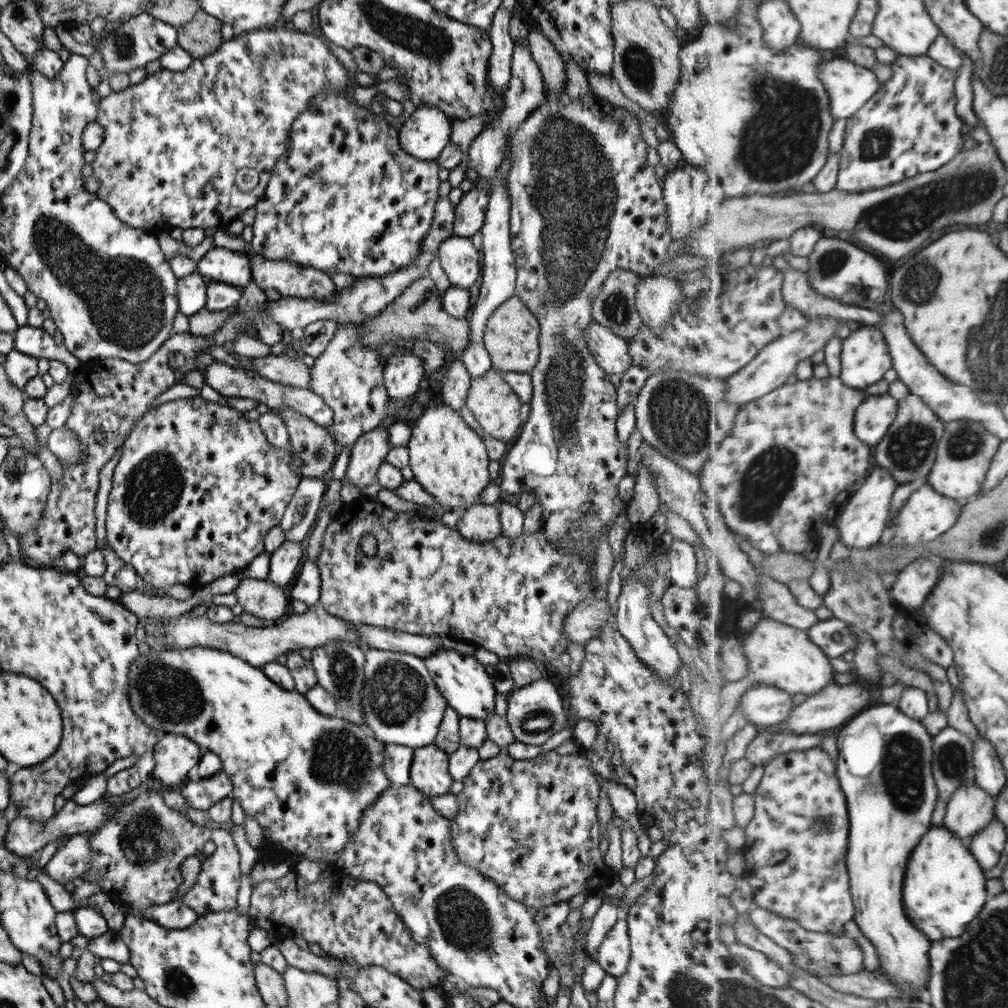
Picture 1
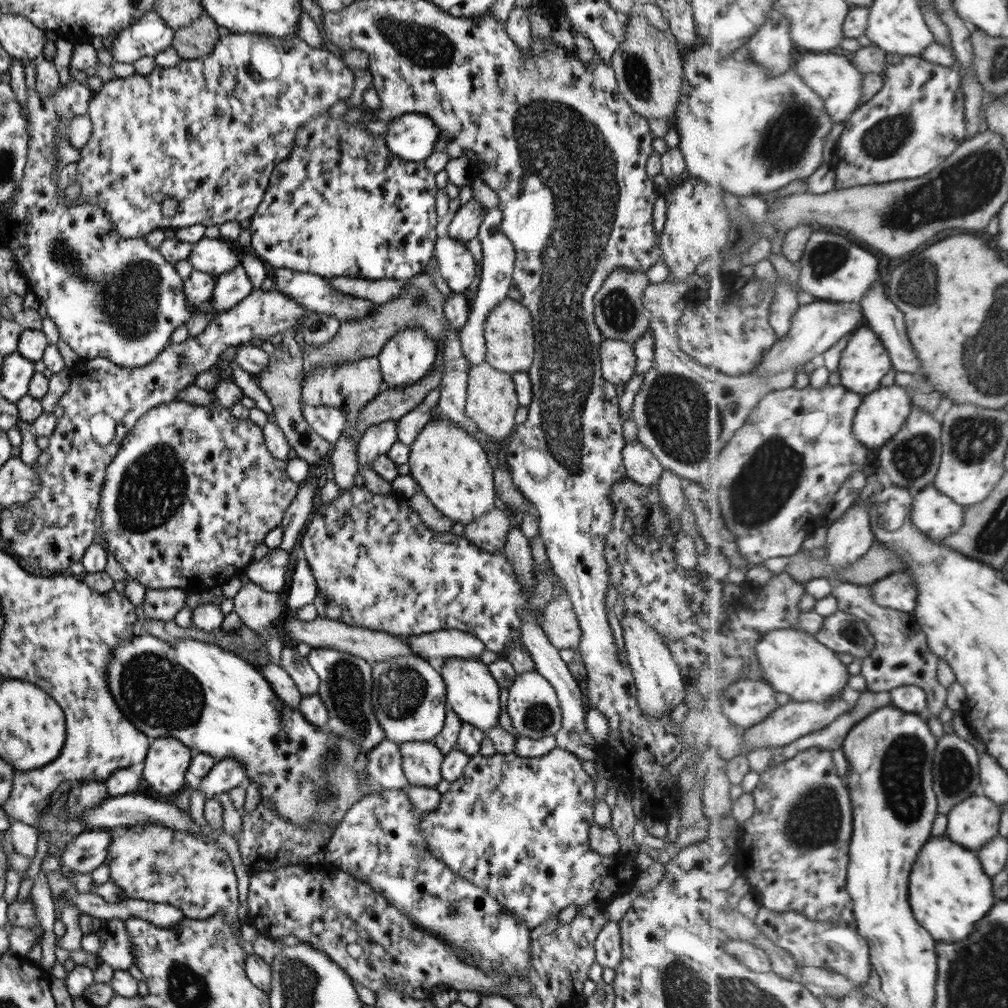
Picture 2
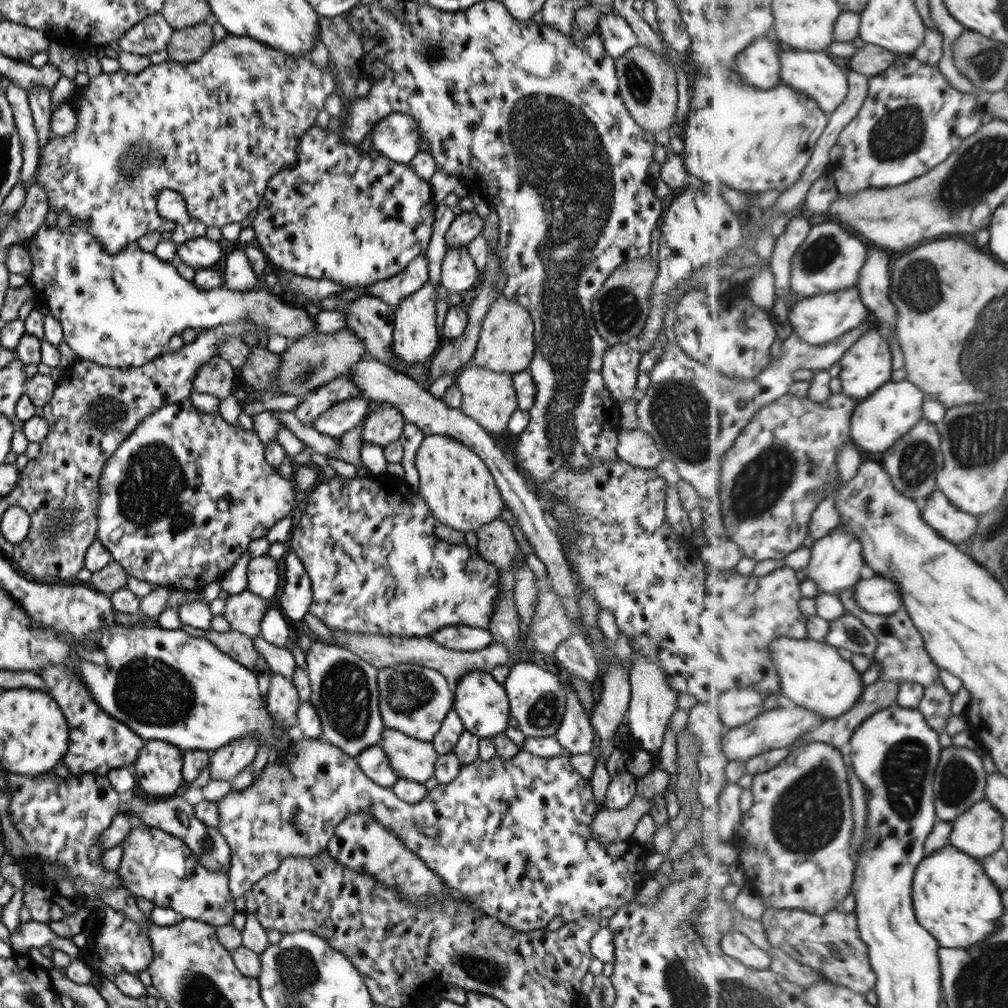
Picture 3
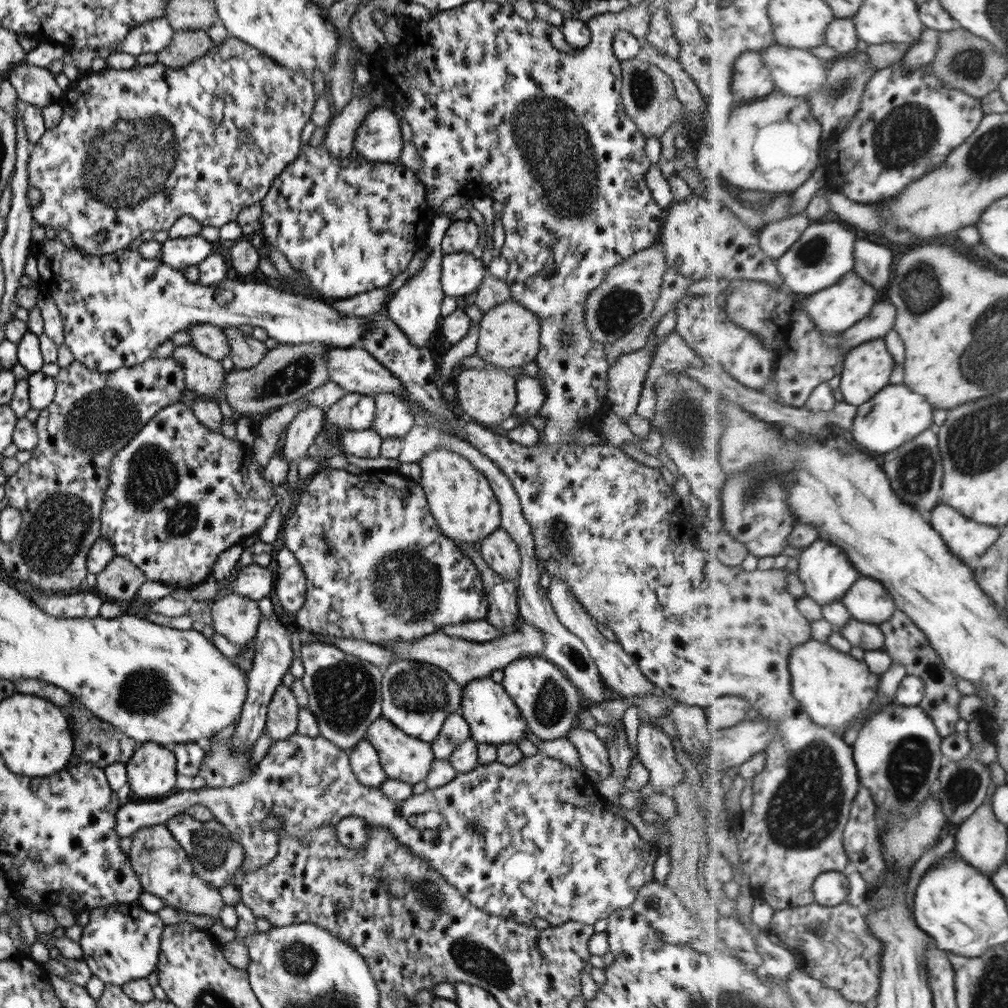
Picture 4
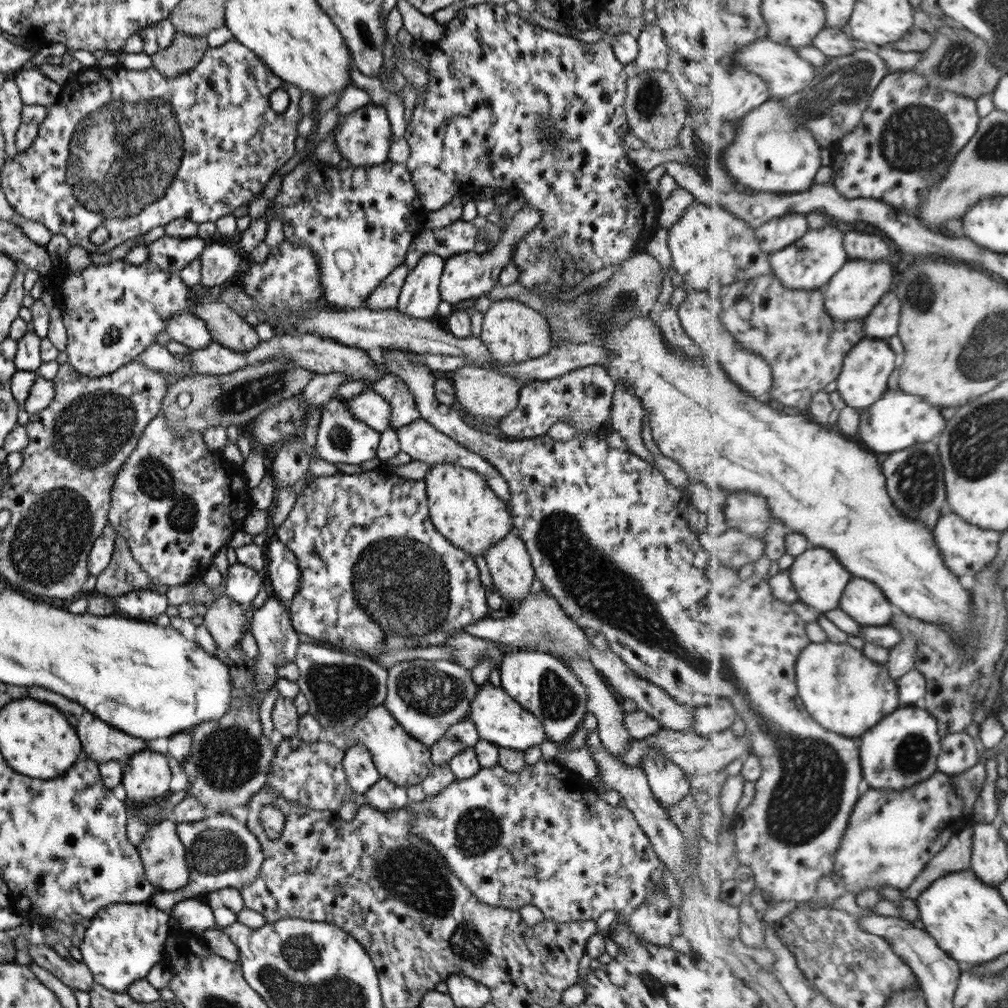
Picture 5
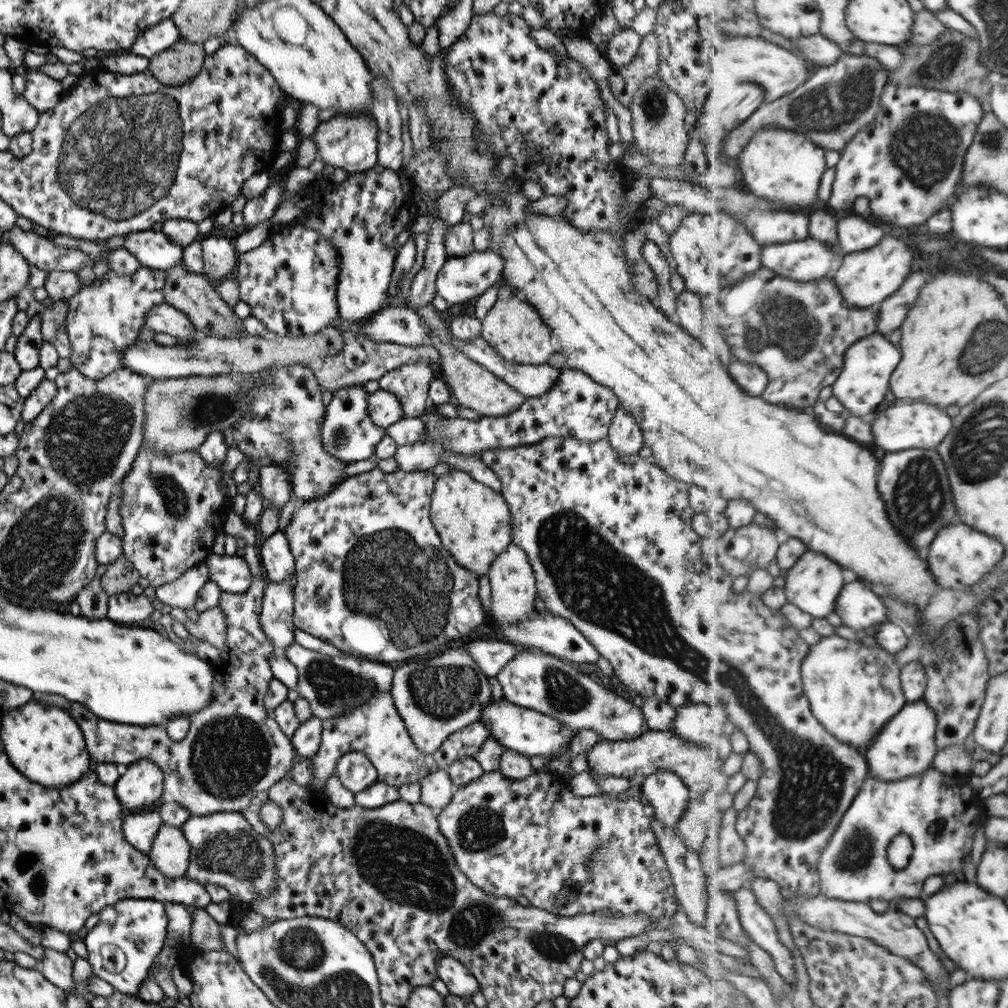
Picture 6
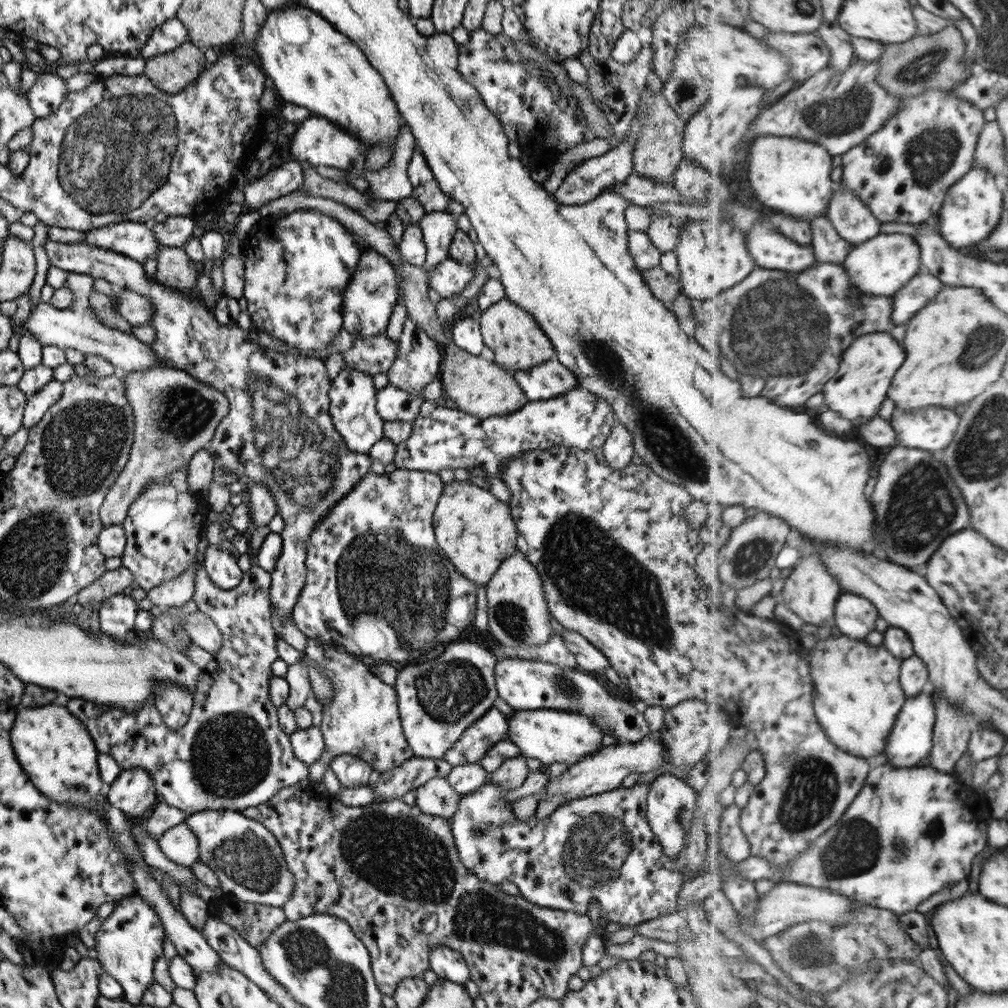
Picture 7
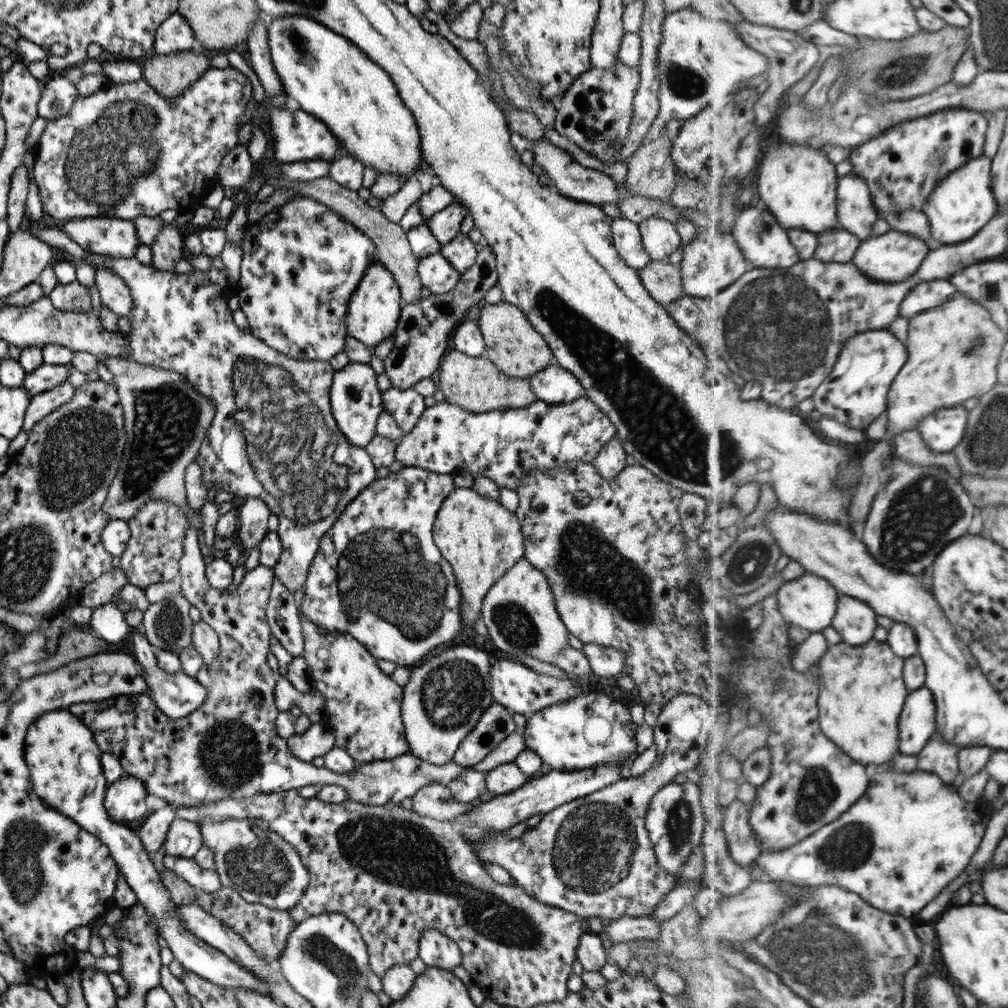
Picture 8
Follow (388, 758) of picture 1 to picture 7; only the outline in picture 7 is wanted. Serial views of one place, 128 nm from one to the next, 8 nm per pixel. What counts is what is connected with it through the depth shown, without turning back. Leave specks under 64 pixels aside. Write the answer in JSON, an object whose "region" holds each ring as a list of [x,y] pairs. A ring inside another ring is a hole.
{"region":[[[350,754],[334,757],[329,766],[342,786],[346,787],[364,787],[374,774],[373,768],[365,760]]]}

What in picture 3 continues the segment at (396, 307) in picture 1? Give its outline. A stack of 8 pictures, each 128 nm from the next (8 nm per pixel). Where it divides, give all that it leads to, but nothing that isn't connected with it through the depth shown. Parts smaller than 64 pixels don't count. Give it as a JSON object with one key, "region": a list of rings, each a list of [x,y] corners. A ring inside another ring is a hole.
{"region":[[[347,327],[332,334],[307,332],[279,354],[281,363],[275,386],[284,395],[308,395],[315,388],[324,386],[339,375],[348,374],[351,364],[360,360],[365,353],[361,338]]]}

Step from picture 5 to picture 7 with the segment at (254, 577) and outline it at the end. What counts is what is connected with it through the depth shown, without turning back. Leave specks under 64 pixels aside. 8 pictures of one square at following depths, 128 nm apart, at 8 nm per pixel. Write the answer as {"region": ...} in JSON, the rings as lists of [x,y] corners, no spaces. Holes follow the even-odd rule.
{"region":[[[208,545],[202,565],[210,581],[221,590],[232,590],[242,582],[244,574],[230,551]]]}

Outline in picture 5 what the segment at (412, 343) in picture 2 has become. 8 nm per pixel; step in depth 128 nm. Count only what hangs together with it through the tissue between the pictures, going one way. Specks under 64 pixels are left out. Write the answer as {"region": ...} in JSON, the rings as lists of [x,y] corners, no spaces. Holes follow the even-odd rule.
{"region":[[[424,254],[405,278],[396,309],[411,317],[432,320],[442,301],[439,284],[444,263],[437,254]]]}

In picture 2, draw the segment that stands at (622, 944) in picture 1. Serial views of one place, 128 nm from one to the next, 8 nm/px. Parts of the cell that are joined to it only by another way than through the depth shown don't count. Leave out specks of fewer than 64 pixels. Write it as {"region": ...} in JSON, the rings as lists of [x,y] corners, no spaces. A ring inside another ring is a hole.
{"region":[[[608,920],[598,933],[595,943],[595,959],[604,968],[615,968],[622,958],[620,925]]]}

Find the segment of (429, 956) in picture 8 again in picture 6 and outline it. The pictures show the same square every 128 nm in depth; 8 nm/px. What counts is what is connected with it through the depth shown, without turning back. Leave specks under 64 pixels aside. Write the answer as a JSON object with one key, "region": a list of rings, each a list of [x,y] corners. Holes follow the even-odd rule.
{"region":[[[442,955],[438,959],[437,975],[448,987],[450,993],[471,998],[481,991],[476,977],[456,957]]]}

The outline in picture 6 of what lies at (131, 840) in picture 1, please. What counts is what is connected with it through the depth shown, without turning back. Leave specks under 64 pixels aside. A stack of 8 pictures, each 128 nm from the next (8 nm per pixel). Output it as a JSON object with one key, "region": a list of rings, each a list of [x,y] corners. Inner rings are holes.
{"region":[[[161,824],[148,853],[150,864],[167,877],[181,877],[187,874],[190,864],[190,843],[181,827]]]}

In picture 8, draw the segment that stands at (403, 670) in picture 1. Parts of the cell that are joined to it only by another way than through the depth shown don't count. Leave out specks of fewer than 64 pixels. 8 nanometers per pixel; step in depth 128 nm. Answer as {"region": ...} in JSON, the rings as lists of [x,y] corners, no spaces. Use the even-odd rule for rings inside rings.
{"region":[[[458,646],[418,664],[420,668],[412,668],[411,677],[403,687],[401,704],[402,724],[410,753],[436,766],[453,760],[459,744],[494,702],[490,667],[500,657],[500,653]]]}

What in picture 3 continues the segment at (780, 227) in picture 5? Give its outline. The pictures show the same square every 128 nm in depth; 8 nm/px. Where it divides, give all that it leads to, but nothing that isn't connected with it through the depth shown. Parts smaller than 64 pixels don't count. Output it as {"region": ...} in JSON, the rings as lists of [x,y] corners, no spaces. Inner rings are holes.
{"region":[[[808,215],[802,218],[790,220],[785,232],[777,239],[773,257],[771,258],[771,268],[778,276],[777,293],[779,299],[772,310],[774,322],[776,322],[779,338],[787,341],[795,331],[791,322],[791,310],[796,306],[791,298],[796,294],[792,284],[793,260],[795,254],[808,240],[813,230],[813,225],[808,220]]]}

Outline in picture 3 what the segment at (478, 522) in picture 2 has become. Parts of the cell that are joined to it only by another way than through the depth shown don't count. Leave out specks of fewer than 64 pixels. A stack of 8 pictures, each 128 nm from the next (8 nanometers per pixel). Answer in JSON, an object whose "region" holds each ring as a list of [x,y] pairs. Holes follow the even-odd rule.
{"region":[[[499,517],[476,530],[476,533],[476,551],[481,557],[500,570],[509,570],[520,549],[508,523]]]}

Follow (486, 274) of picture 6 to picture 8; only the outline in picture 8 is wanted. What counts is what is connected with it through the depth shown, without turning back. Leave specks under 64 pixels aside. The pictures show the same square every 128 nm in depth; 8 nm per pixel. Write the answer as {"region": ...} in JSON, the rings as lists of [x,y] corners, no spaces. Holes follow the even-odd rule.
{"region":[[[440,252],[417,259],[419,279],[433,294],[449,293],[460,280],[461,274]]]}

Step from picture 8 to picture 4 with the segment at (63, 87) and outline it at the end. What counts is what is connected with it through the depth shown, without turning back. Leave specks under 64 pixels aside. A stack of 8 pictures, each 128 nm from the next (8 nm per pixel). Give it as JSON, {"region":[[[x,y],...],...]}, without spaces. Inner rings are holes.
{"region":[[[18,64],[6,73],[6,80],[16,89],[23,106],[46,107],[55,104],[64,94],[49,68]]]}

